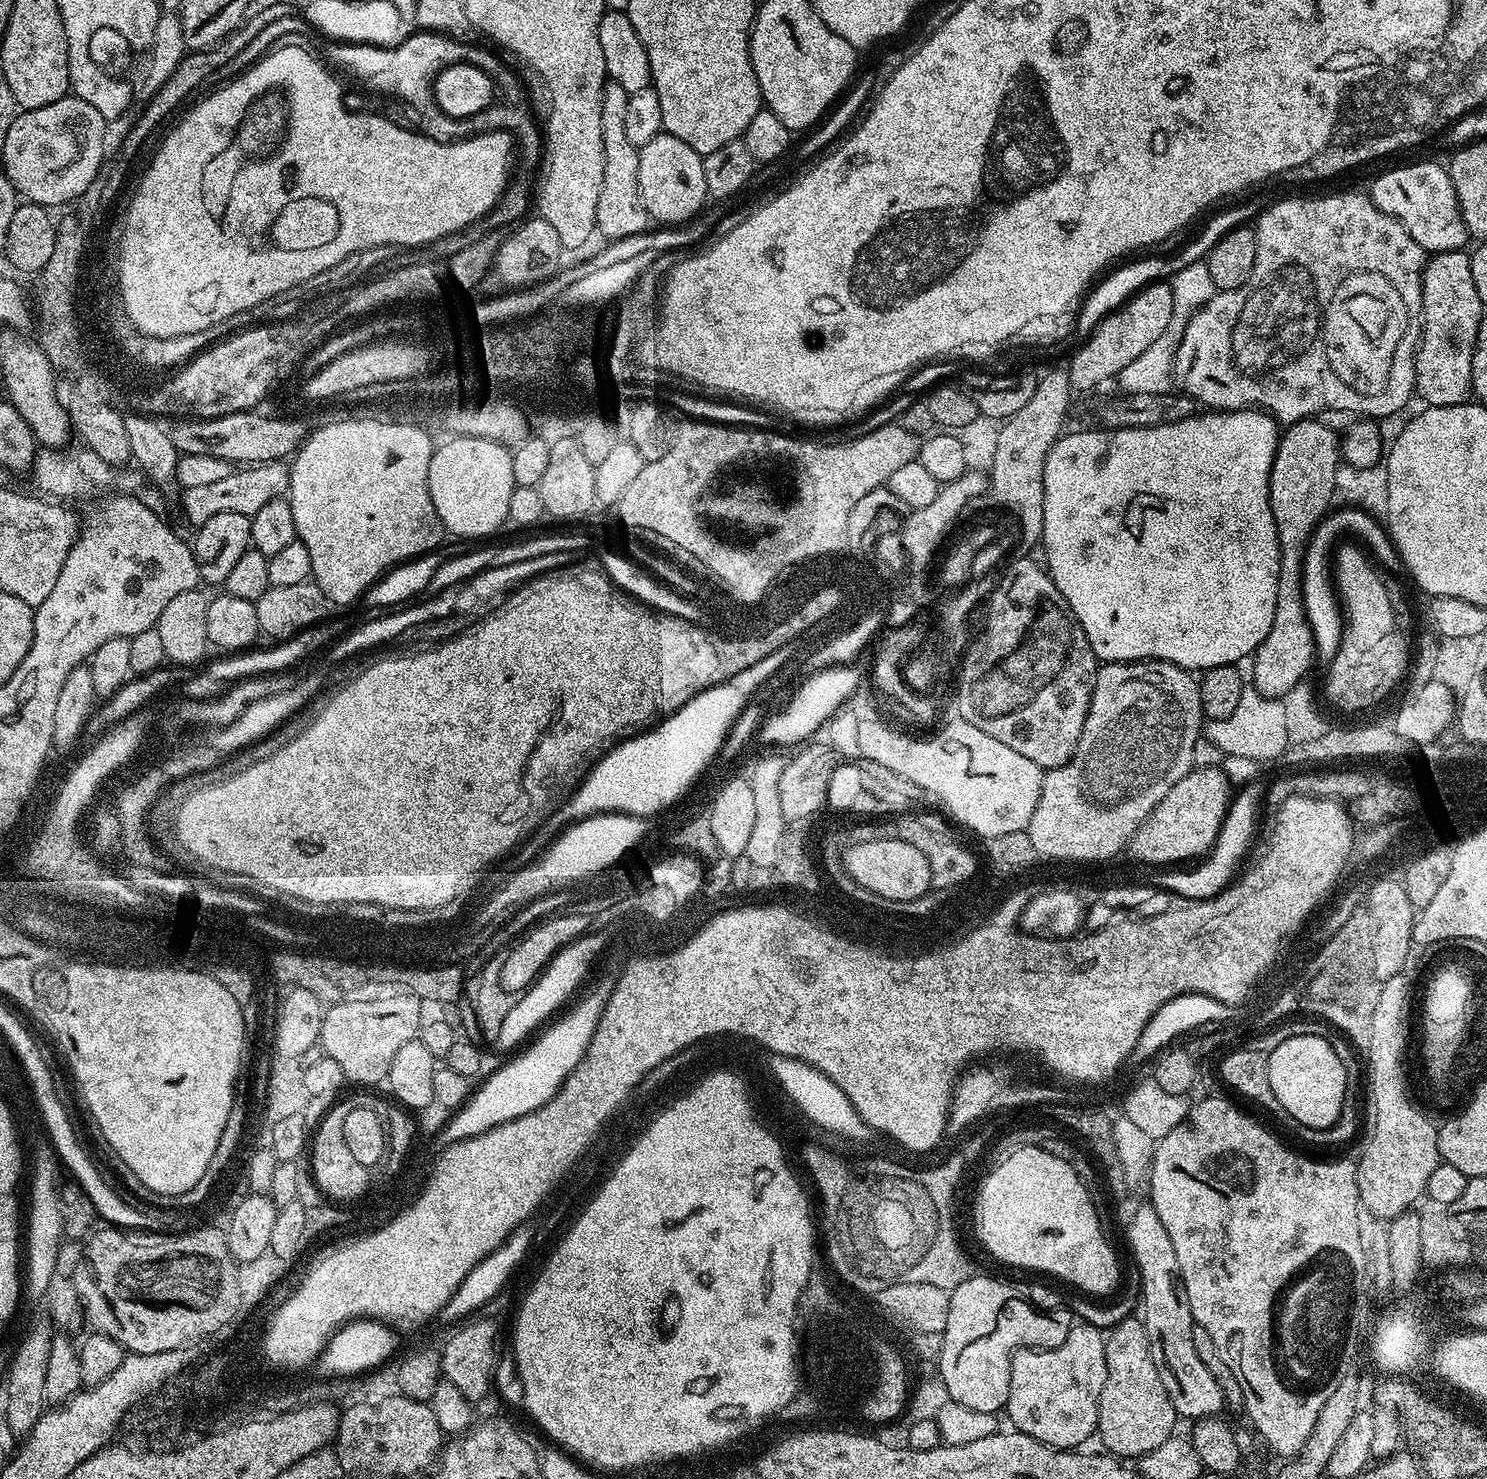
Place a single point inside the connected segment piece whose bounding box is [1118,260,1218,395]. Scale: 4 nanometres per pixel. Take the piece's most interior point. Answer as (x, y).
(1151, 373)

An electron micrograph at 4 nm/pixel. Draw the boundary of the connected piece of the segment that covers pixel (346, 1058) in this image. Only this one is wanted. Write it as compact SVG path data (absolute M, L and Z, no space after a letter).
M416 997L383 999L378 1002L353 1002L336 1008L324 1017L320 1031L319 1047L323 1055L329 1056L339 1066L345 1081L356 1084L376 1084L387 1081L390 1062L394 1054L406 1046L406 1042L417 1039L422 1015L422 1001Z

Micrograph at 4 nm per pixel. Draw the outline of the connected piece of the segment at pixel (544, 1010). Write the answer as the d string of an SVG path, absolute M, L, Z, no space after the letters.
M604 928L593 929L556 953L555 958L540 973L539 979L524 993L518 1006L507 1012L505 1021L499 1027L498 1038L494 1042L497 1051L505 1052L504 1050L516 1047L538 1024L543 1025L554 1014L552 1012L556 1011L571 996L607 942L607 946L609 945L610 934L608 936L606 931L609 934L609 931Z

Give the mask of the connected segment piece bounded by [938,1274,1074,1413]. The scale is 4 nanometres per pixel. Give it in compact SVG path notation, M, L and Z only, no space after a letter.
M969 1275L968 1280L951 1289L942 1339L939 1341L941 1360L938 1371L939 1383L947 1392L947 1399L960 1403L970 1410L999 1413L1008 1403L1010 1394L1010 1370L1012 1355L1021 1348L1057 1348L1066 1342L1074 1323L1074 1317L1064 1308L1052 1308L1047 1312L1032 1301L1028 1292L1016 1284L995 1280L992 1276Z

